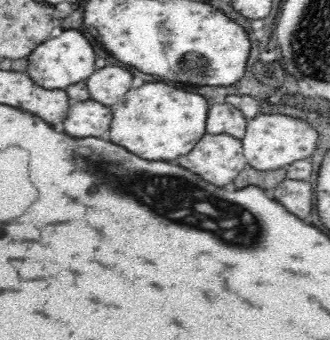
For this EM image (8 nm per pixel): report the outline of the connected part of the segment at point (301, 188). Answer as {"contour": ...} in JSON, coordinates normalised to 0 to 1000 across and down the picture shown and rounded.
{"contour":[[[858,529],[833,553],[833,582],[888,629],[936,635],[948,618],[948,559],[936,535],[918,529]]]}

